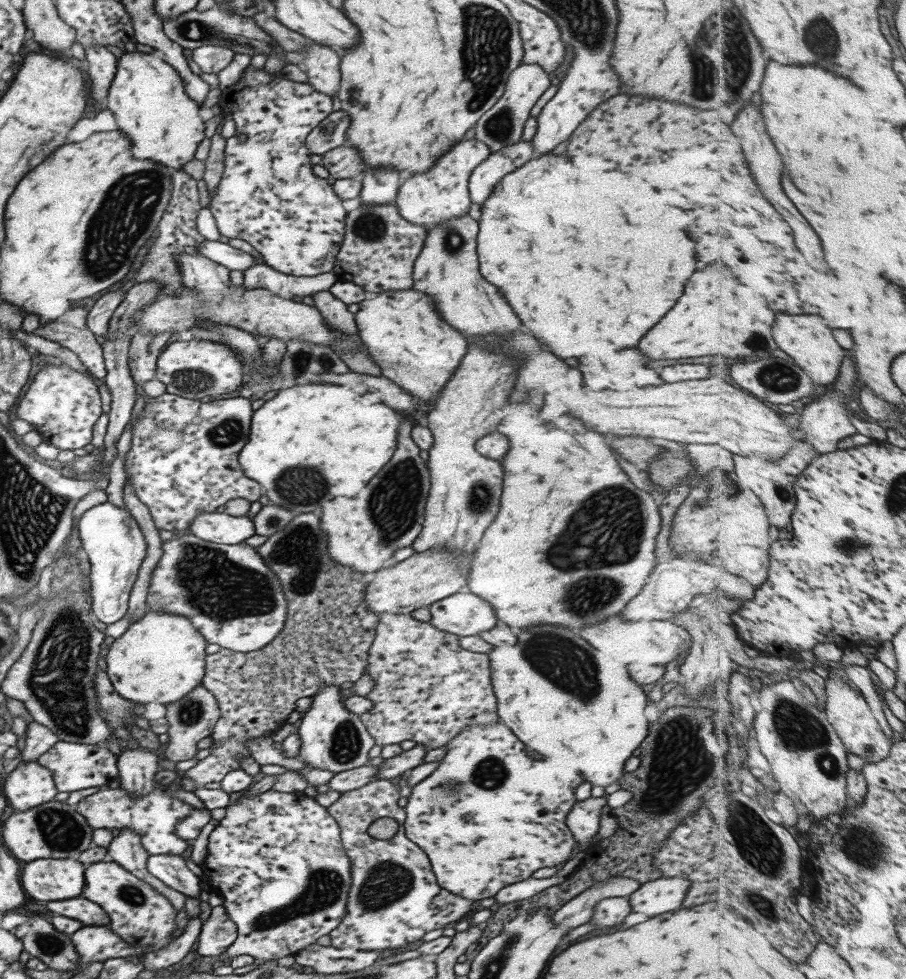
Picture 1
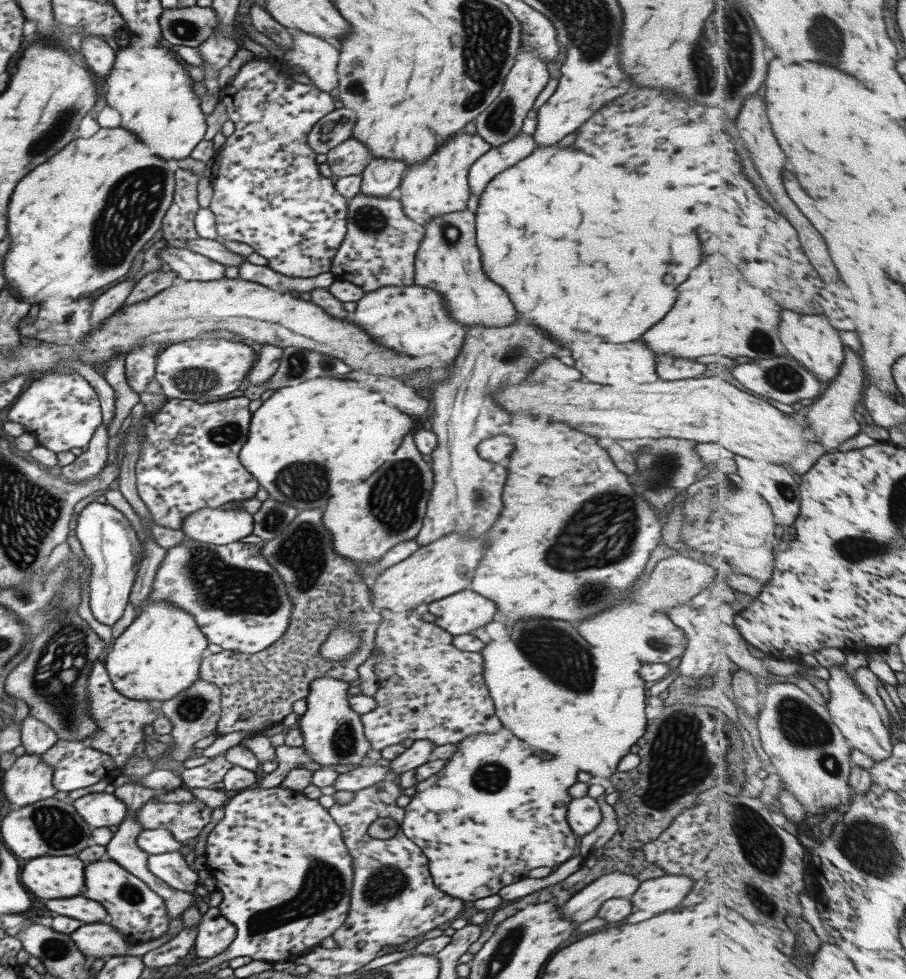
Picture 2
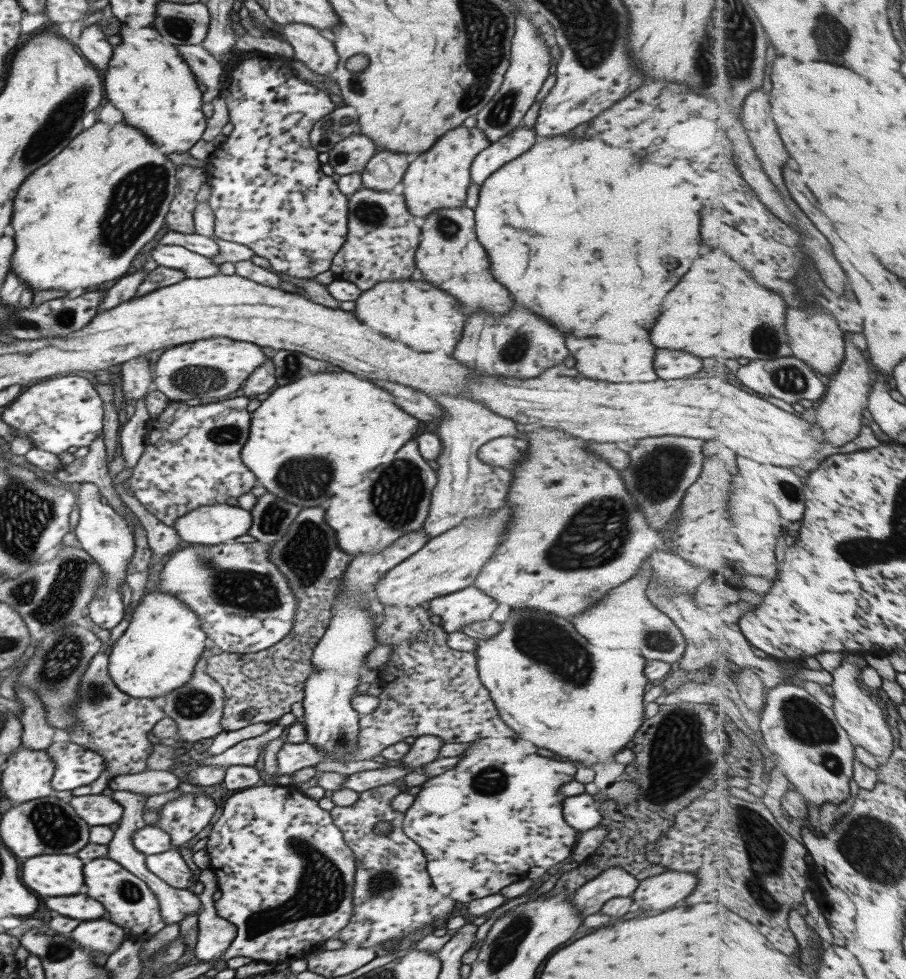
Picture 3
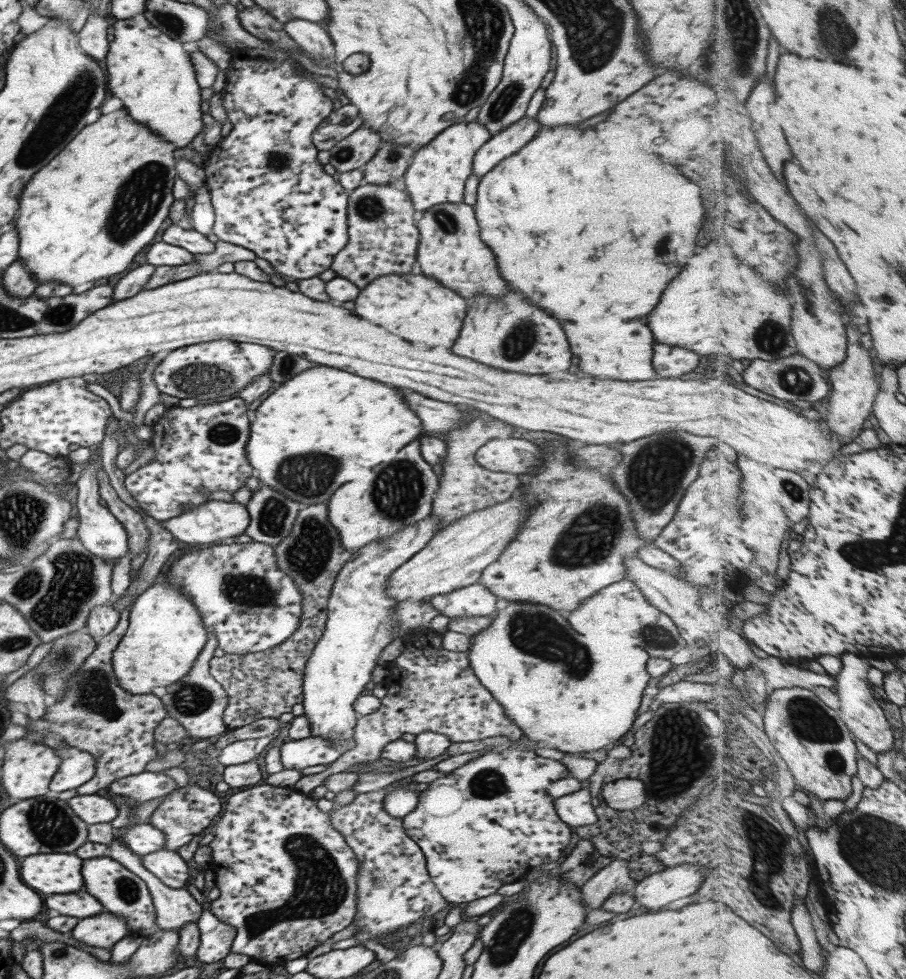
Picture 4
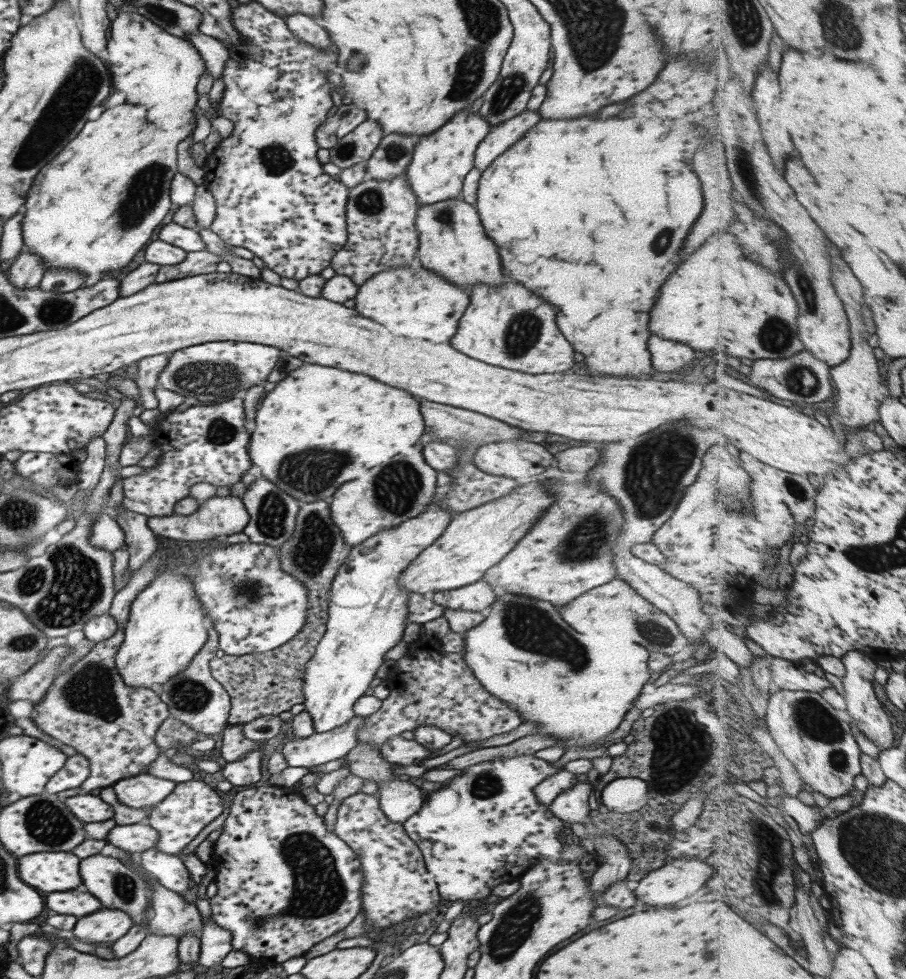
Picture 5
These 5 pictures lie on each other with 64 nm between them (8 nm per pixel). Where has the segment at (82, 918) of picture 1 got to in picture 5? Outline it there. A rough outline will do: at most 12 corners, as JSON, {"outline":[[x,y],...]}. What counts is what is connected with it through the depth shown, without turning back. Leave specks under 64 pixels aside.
{"outline":[[79,890],[45,896],[57,914],[87,916],[99,900]]}

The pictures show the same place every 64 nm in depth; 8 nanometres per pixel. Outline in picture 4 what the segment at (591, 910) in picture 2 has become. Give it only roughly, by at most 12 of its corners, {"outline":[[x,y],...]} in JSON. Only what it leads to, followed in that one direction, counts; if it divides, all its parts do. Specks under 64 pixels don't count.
{"outline":[[611,859],[580,887],[587,910],[636,881],[626,862]]}

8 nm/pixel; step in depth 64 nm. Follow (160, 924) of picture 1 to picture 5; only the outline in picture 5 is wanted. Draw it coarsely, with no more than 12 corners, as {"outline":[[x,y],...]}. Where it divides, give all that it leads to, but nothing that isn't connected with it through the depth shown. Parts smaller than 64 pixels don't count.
{"outline":[[119,859],[79,862],[85,890],[147,929],[146,883]]}

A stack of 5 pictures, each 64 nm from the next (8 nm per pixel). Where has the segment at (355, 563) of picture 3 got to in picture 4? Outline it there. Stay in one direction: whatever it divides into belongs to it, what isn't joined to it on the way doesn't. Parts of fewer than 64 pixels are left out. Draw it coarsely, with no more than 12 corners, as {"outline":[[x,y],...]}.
{"outline":[[427,515],[352,553],[303,669],[310,735],[352,738],[354,700],[396,634],[387,579]]}

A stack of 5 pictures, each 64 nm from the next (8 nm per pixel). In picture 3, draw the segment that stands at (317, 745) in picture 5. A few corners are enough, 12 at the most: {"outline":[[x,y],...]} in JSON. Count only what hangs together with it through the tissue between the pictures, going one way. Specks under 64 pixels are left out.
{"outline":[[307,741],[283,742],[276,758],[277,771],[269,779],[292,774],[328,758]]}

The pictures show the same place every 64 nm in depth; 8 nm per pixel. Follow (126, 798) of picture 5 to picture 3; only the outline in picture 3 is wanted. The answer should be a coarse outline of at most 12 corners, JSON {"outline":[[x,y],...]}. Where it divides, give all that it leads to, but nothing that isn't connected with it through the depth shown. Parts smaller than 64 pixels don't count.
{"outline":[[167,770],[121,774],[111,778],[112,791],[151,799],[177,788],[180,779]]}

